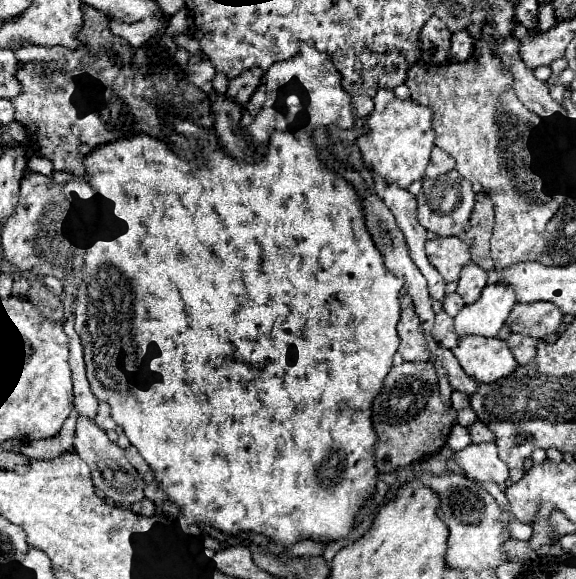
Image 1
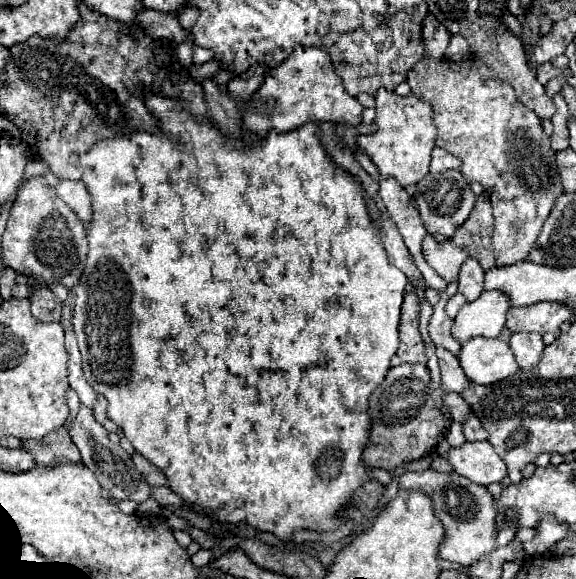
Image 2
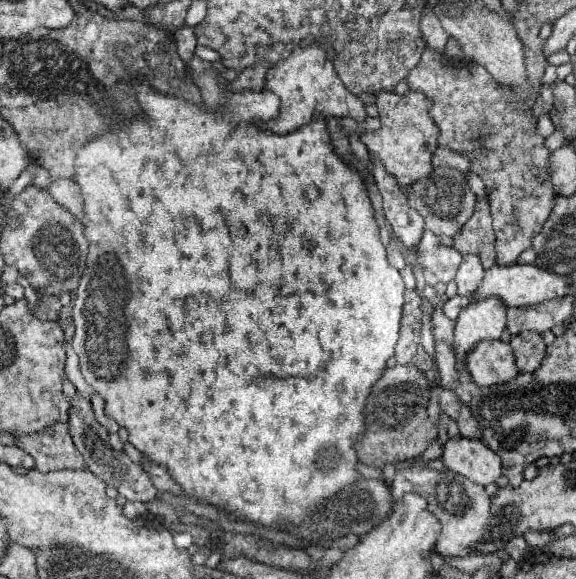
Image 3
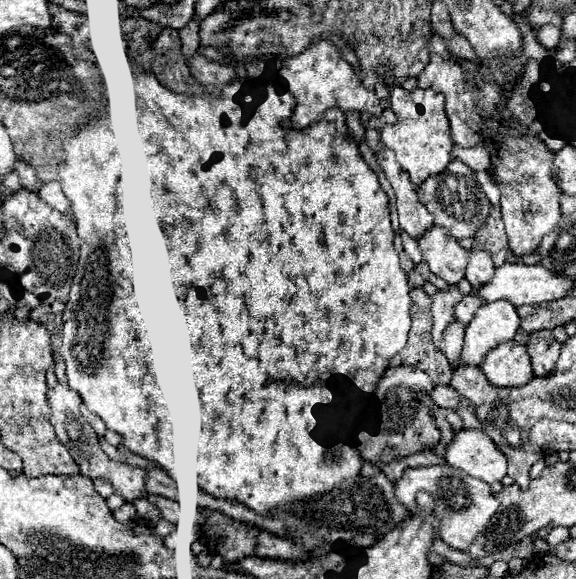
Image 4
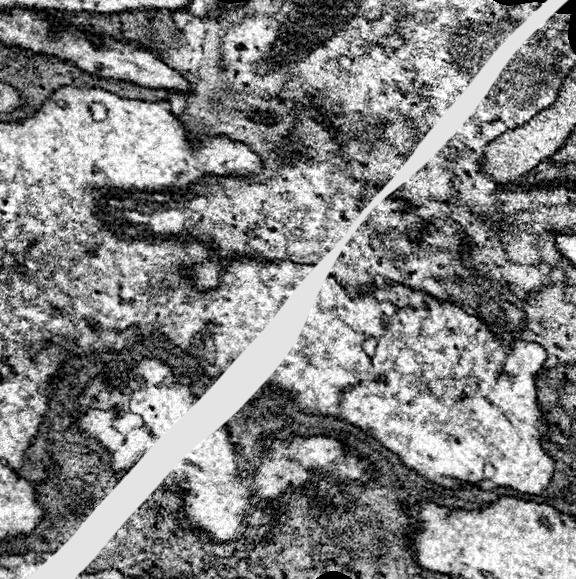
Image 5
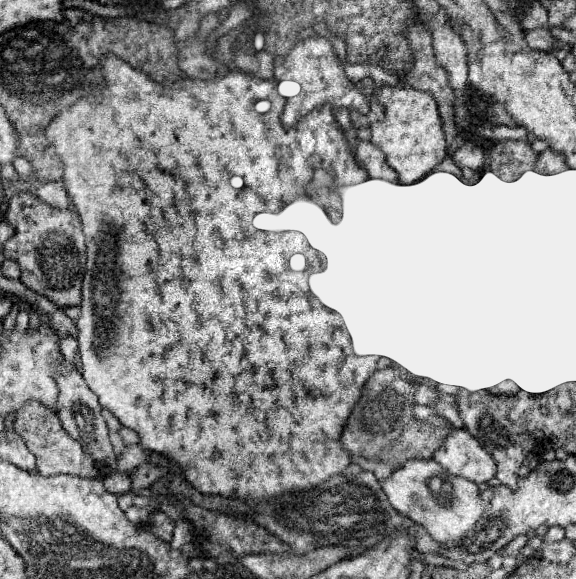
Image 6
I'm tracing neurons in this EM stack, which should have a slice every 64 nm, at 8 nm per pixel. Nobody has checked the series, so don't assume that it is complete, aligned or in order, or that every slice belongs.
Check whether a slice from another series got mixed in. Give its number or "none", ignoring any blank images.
5

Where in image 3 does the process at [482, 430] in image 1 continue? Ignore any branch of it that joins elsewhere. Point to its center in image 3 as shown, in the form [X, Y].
[467, 424]

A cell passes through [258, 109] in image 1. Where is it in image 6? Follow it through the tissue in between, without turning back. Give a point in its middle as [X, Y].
[312, 75]

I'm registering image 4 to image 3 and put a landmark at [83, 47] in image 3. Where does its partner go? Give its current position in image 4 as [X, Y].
[66, 49]

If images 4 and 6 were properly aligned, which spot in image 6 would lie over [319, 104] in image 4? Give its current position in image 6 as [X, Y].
[306, 105]

